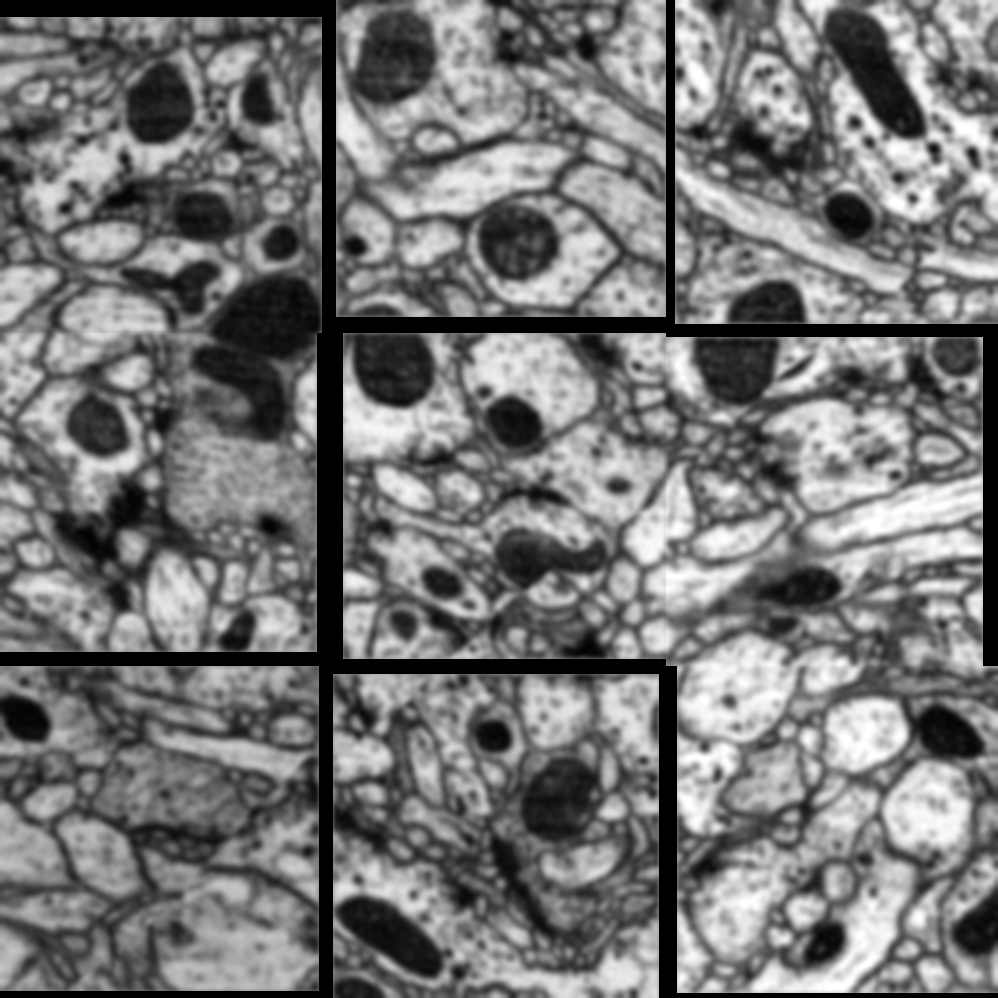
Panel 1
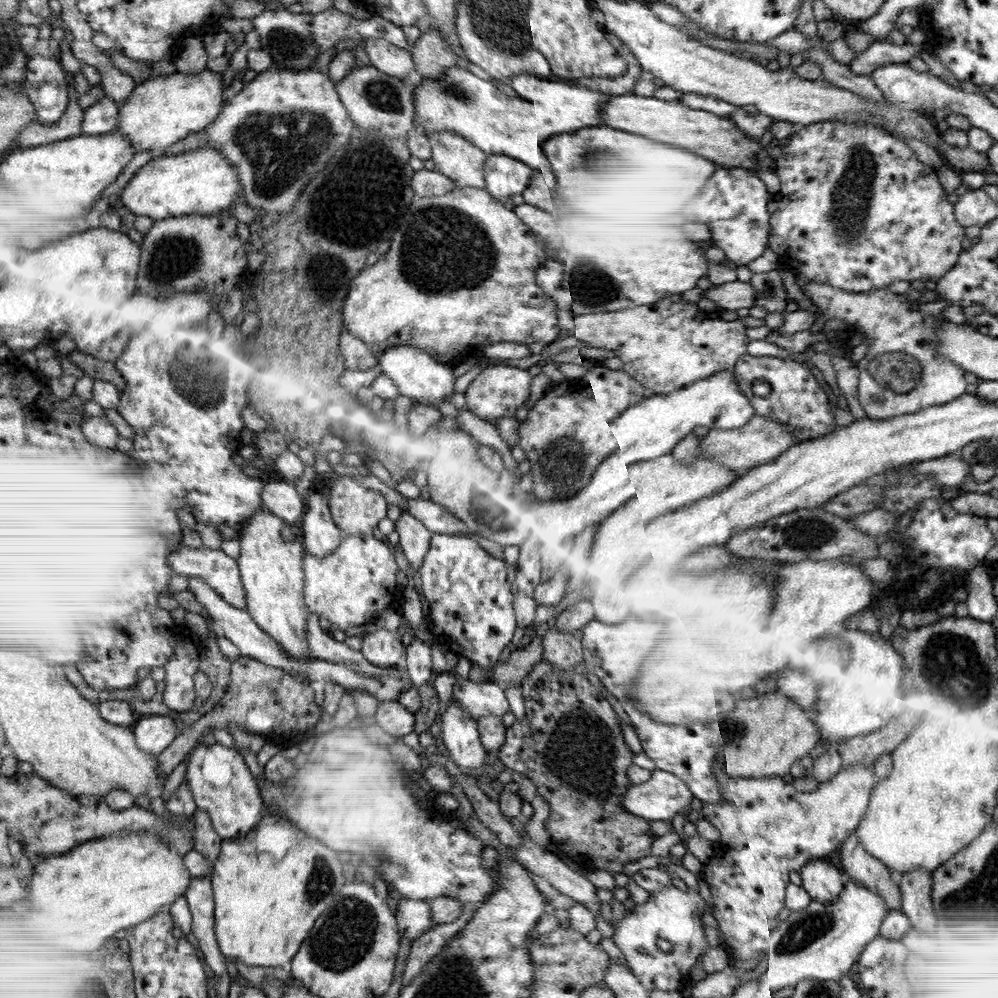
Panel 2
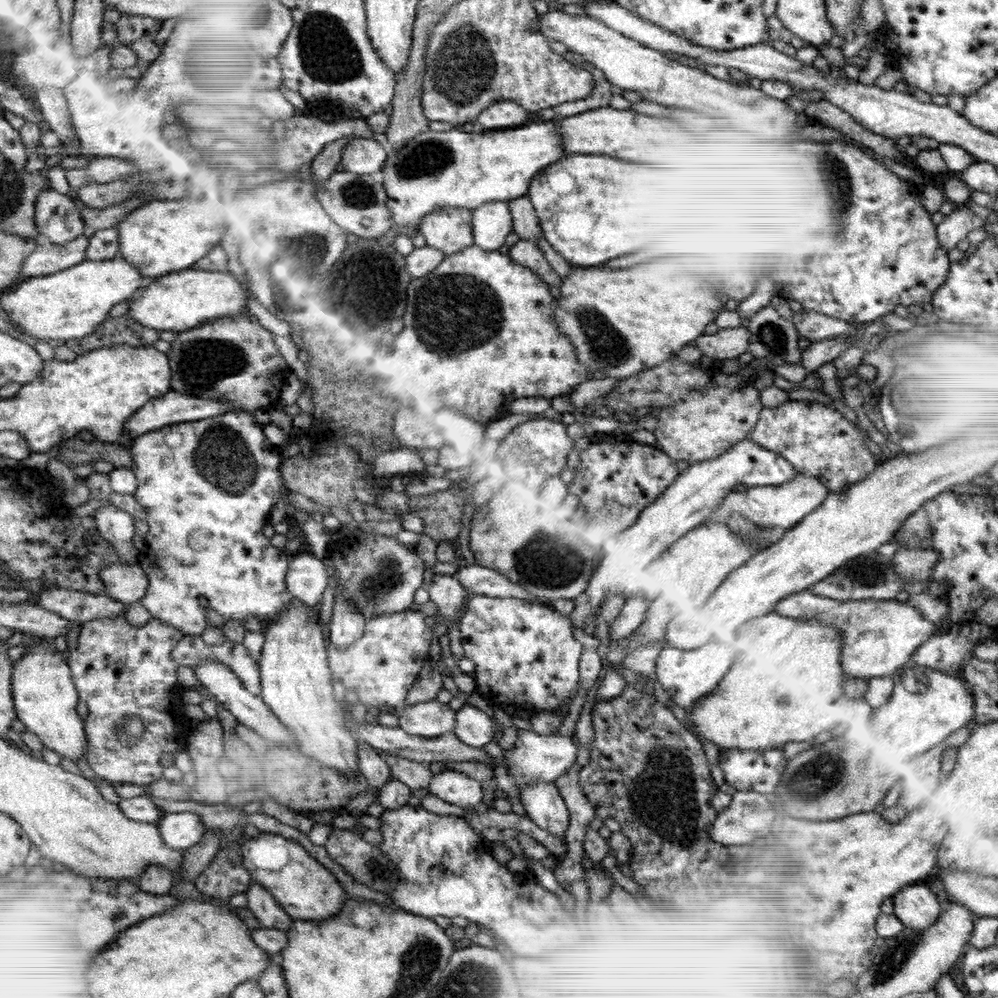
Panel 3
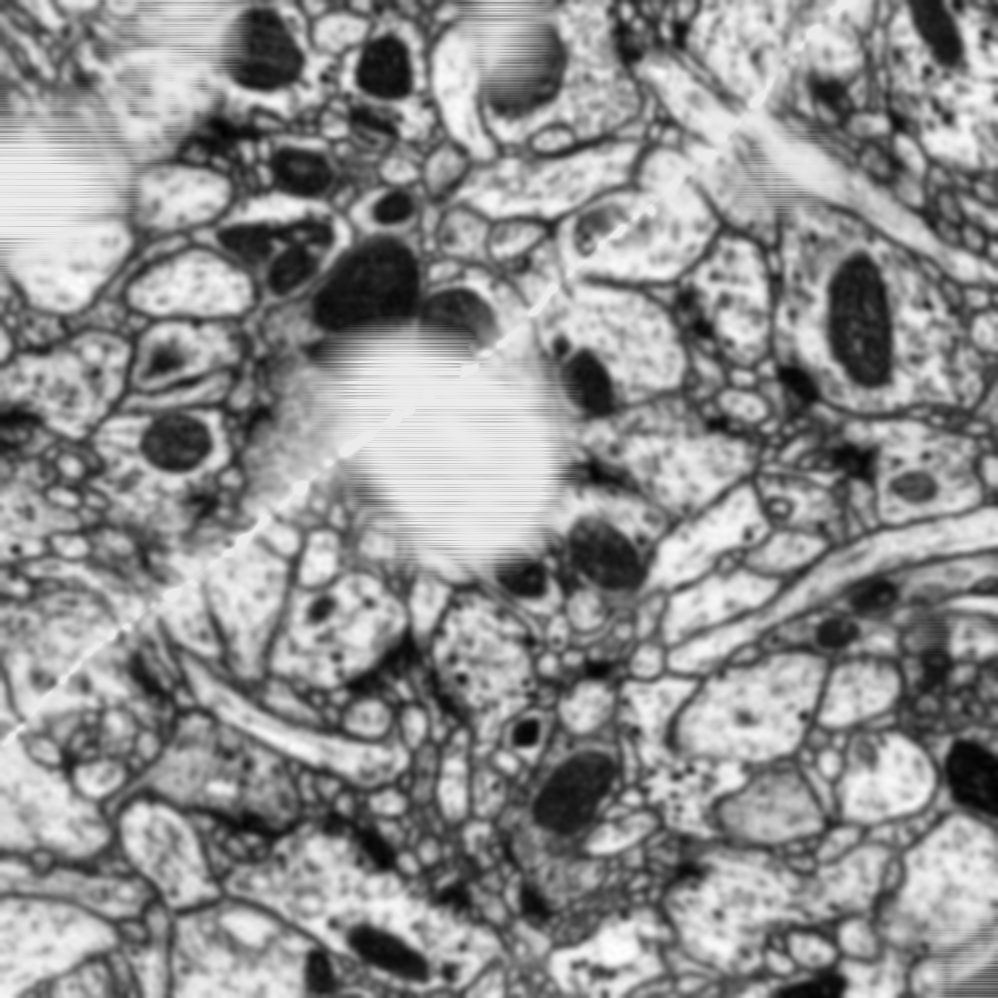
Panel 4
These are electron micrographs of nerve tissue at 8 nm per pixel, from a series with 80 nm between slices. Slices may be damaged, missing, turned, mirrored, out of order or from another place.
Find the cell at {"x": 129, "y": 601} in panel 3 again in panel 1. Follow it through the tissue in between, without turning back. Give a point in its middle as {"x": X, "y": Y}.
{"x": 35, "y": 554}

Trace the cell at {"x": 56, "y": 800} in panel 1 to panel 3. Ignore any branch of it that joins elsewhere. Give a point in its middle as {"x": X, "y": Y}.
{"x": 180, "y": 831}

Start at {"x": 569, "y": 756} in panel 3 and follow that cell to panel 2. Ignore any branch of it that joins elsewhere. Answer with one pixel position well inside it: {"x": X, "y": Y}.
{"x": 479, "y": 701}

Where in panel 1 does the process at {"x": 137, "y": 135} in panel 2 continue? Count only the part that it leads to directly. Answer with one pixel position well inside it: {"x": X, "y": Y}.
{"x": 109, "y": 242}

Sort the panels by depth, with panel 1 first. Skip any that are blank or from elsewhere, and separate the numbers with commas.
1, 4, 2, 3

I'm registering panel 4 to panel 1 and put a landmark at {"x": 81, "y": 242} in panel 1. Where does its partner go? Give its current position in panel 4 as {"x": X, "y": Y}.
{"x": 173, "y": 191}

